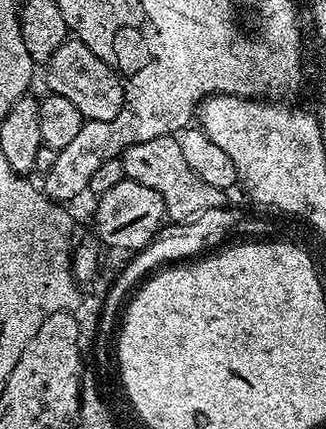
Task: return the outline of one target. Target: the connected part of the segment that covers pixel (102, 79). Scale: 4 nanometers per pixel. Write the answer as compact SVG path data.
M69 37L48 58L46 70L48 70L47 90L51 94L66 97L66 101L70 101L78 109L78 113L84 115L85 120L108 123L111 119L116 119L124 107L124 85L120 81L120 76L113 67L106 65L106 61L94 57L94 53L86 49L81 39Z

